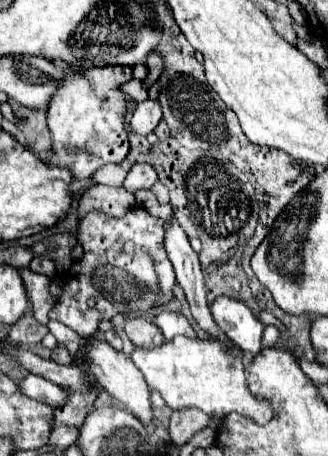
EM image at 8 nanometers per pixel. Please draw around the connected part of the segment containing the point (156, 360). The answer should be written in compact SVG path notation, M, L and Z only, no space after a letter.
M173 337L155 349L135 349L133 363L145 375L149 389L157 389L165 403L171 409L197 407L209 417L219 415L225 417L229 413L239 413L249 417L251 421L263 425L271 421L271 405L267 401L259 401L251 395L247 387L247 373L243 367L243 351L235 345L227 345L215 339L189 339L189 337Z

